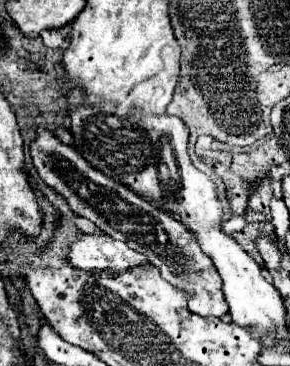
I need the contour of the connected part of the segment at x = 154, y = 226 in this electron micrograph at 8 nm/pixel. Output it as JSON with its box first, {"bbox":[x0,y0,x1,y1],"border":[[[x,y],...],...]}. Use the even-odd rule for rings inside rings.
{"bbox":[30,128,228,316],"border":[[[36,128],[36,138],[30,144],[30,154],[38,176],[46,186],[64,196],[74,214],[92,220],[108,236],[122,240],[132,250],[146,254],[148,260],[160,270],[162,278],[170,284],[194,292],[188,302],[188,308],[192,312],[200,316],[222,316],[228,312],[226,300],[222,296],[222,280],[212,260],[202,252],[202,248],[194,240],[194,234],[186,230],[182,222],[154,208],[152,204],[130,192],[126,186],[90,168],[90,164],[86,164],[86,160],[82,160],[82,156],[74,148],[66,146],[46,128]]]}

